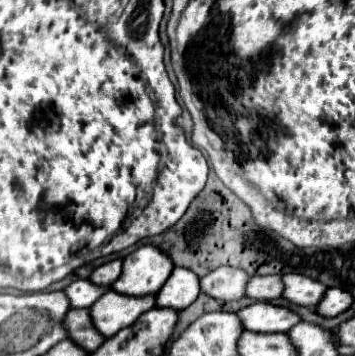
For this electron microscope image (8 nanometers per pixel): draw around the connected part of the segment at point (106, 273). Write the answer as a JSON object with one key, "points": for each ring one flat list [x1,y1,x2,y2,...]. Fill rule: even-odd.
{"points":[[120,259,108,261,108,263,100,265,98,269,94,269,94,273,90,275,90,281,94,285,112,285,114,279,120,275,120,269,122,269,122,261]]}

